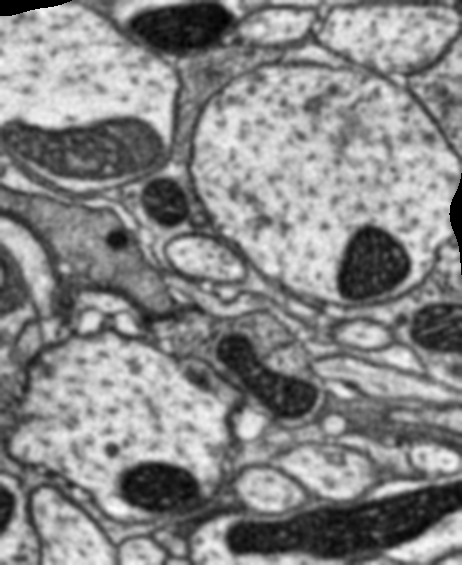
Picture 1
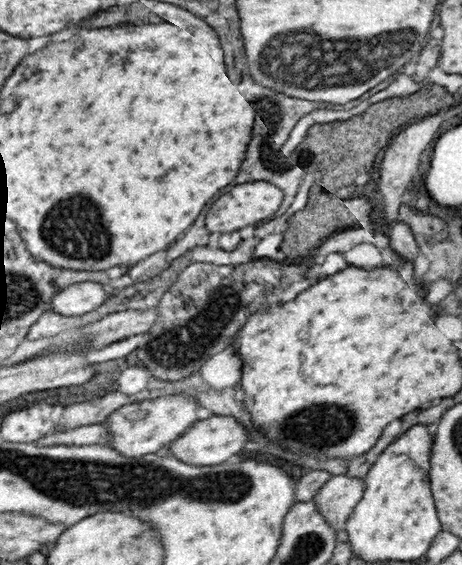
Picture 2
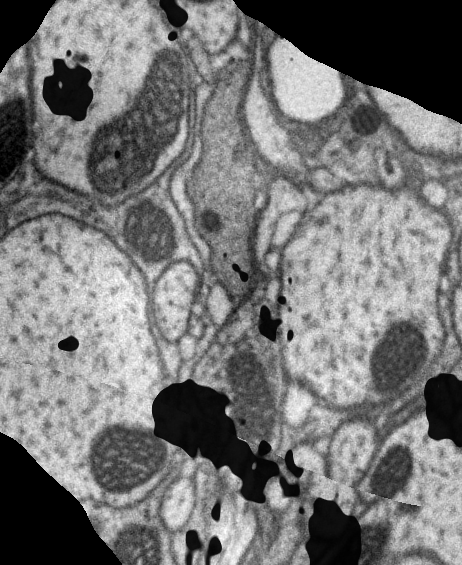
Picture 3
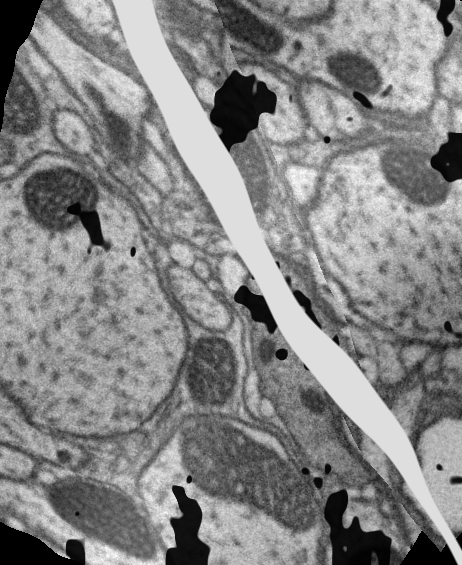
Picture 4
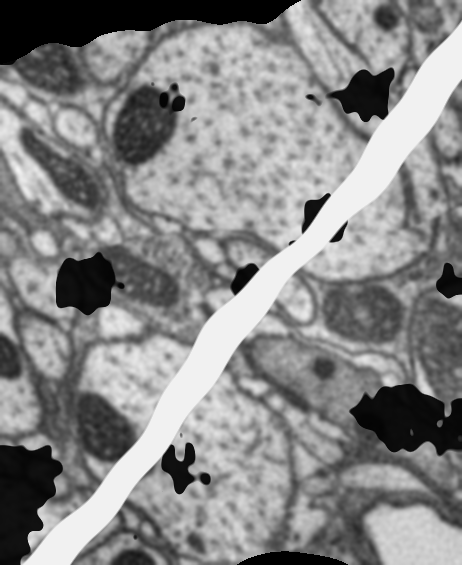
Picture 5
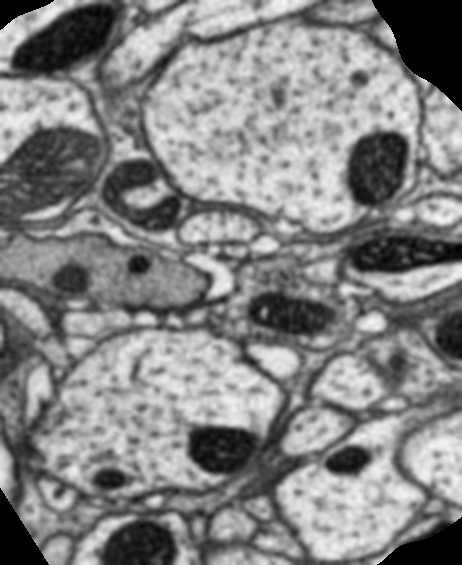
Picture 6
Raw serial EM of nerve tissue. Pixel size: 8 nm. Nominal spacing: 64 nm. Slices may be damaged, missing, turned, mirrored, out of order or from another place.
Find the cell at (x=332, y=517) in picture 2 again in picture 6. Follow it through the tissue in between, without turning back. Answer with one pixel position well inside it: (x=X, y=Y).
(x=229, y=525)

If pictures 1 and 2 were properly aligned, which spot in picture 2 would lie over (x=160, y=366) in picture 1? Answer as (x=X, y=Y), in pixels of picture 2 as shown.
(x=296, y=309)

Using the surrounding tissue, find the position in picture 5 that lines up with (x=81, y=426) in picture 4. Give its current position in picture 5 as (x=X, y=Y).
(x=401, y=205)

